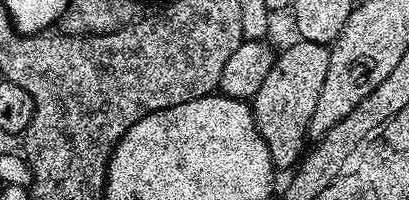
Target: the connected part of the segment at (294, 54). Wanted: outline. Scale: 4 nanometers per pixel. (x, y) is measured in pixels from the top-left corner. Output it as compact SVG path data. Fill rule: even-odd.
M301 38L295 41L291 48L275 55L272 70L268 70L268 78L264 78L252 101L254 121L268 146L268 154L275 169L278 170L290 167L293 169L303 159L304 149L308 144L312 110L316 110L316 98L320 98L320 89L324 87L330 61L327 45Z

